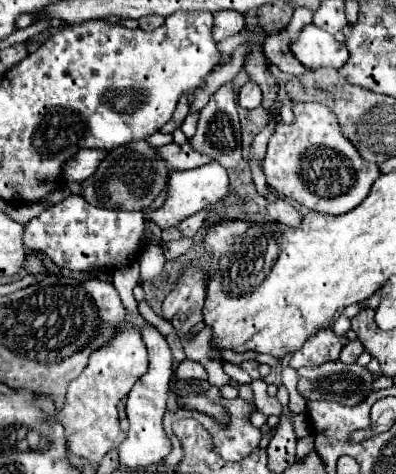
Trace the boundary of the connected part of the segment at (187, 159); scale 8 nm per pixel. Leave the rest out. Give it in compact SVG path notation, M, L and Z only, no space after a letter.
M168 143L156 149L156 155L166 163L170 171L186 171L186 169L196 169L200 165L210 163L206 155L200 155L192 151L190 143L184 143L182 147L176 143Z

